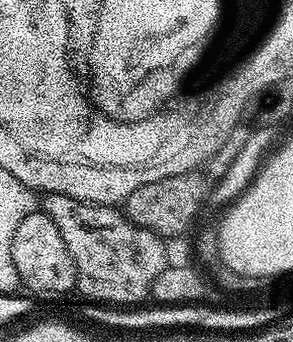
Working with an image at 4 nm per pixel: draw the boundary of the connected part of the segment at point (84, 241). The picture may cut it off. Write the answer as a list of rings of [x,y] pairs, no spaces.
[[[53,192],[47,193],[43,200],[42,211],[58,226],[58,230],[62,230],[66,250],[70,250],[74,258],[76,288],[84,295],[82,297],[105,306],[136,306],[149,299],[149,288],[170,260],[164,253],[166,244],[161,237],[138,226],[133,220],[128,219],[119,207],[110,204],[87,204],[78,202],[78,198],[70,198],[66,194]]]

